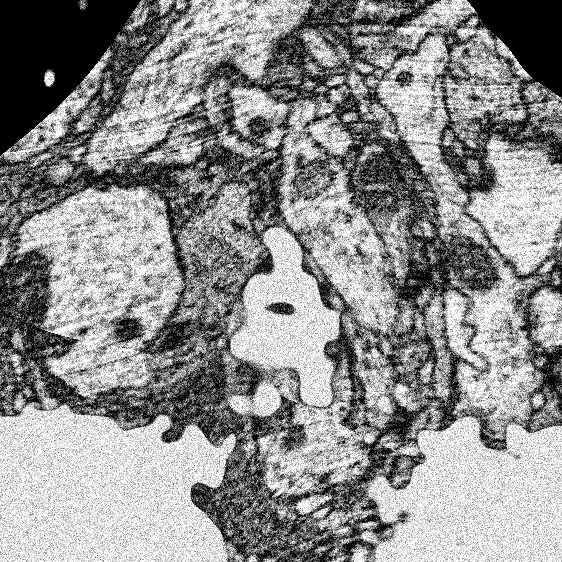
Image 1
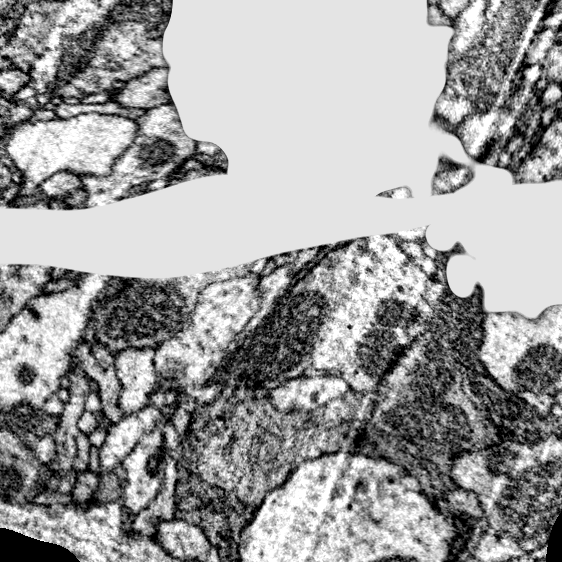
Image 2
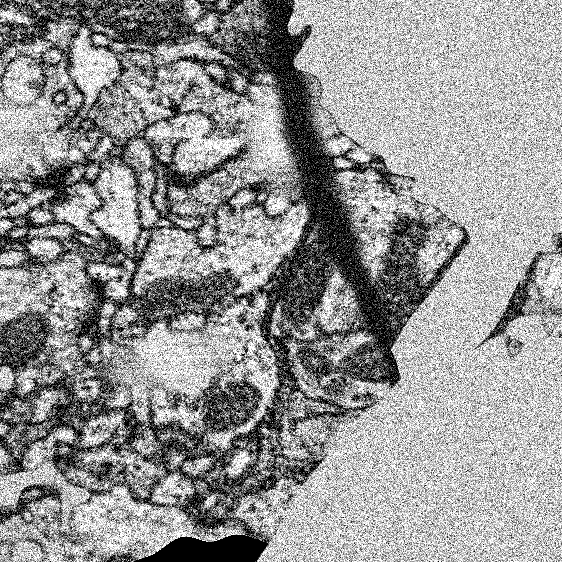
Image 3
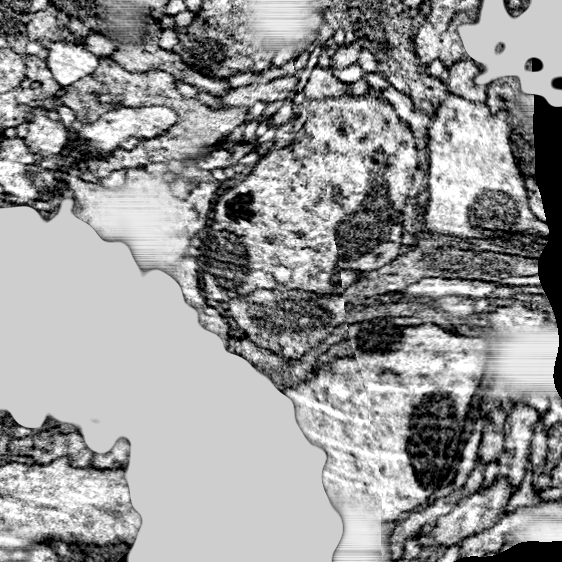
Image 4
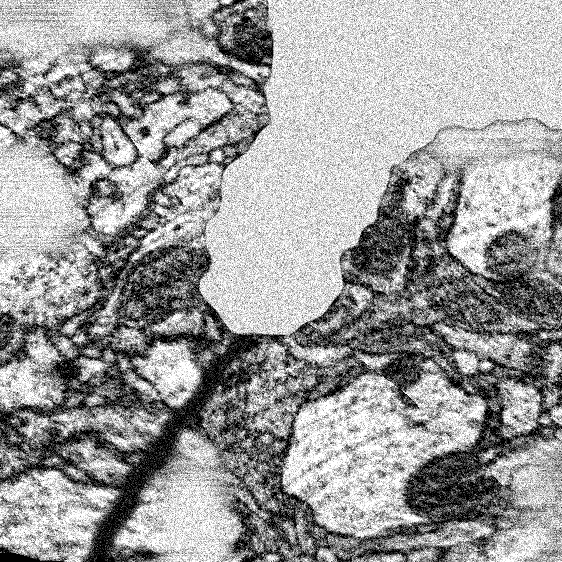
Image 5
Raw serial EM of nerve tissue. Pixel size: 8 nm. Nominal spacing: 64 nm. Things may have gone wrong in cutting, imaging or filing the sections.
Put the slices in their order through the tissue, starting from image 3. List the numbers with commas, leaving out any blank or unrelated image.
3, 4, 5, 2, 1

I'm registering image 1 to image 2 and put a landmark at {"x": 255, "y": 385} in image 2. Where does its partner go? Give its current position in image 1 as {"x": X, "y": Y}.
{"x": 265, "y": 261}

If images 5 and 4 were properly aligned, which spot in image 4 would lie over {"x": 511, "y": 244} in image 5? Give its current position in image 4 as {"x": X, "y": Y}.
{"x": 491, "y": 198}

